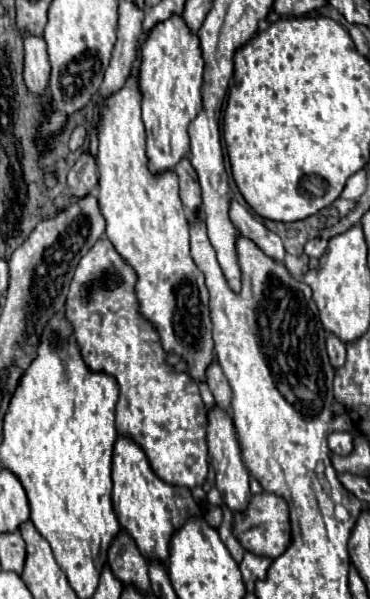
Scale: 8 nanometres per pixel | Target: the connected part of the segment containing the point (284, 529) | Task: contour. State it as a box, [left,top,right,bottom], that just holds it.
[233,493,291,559]

